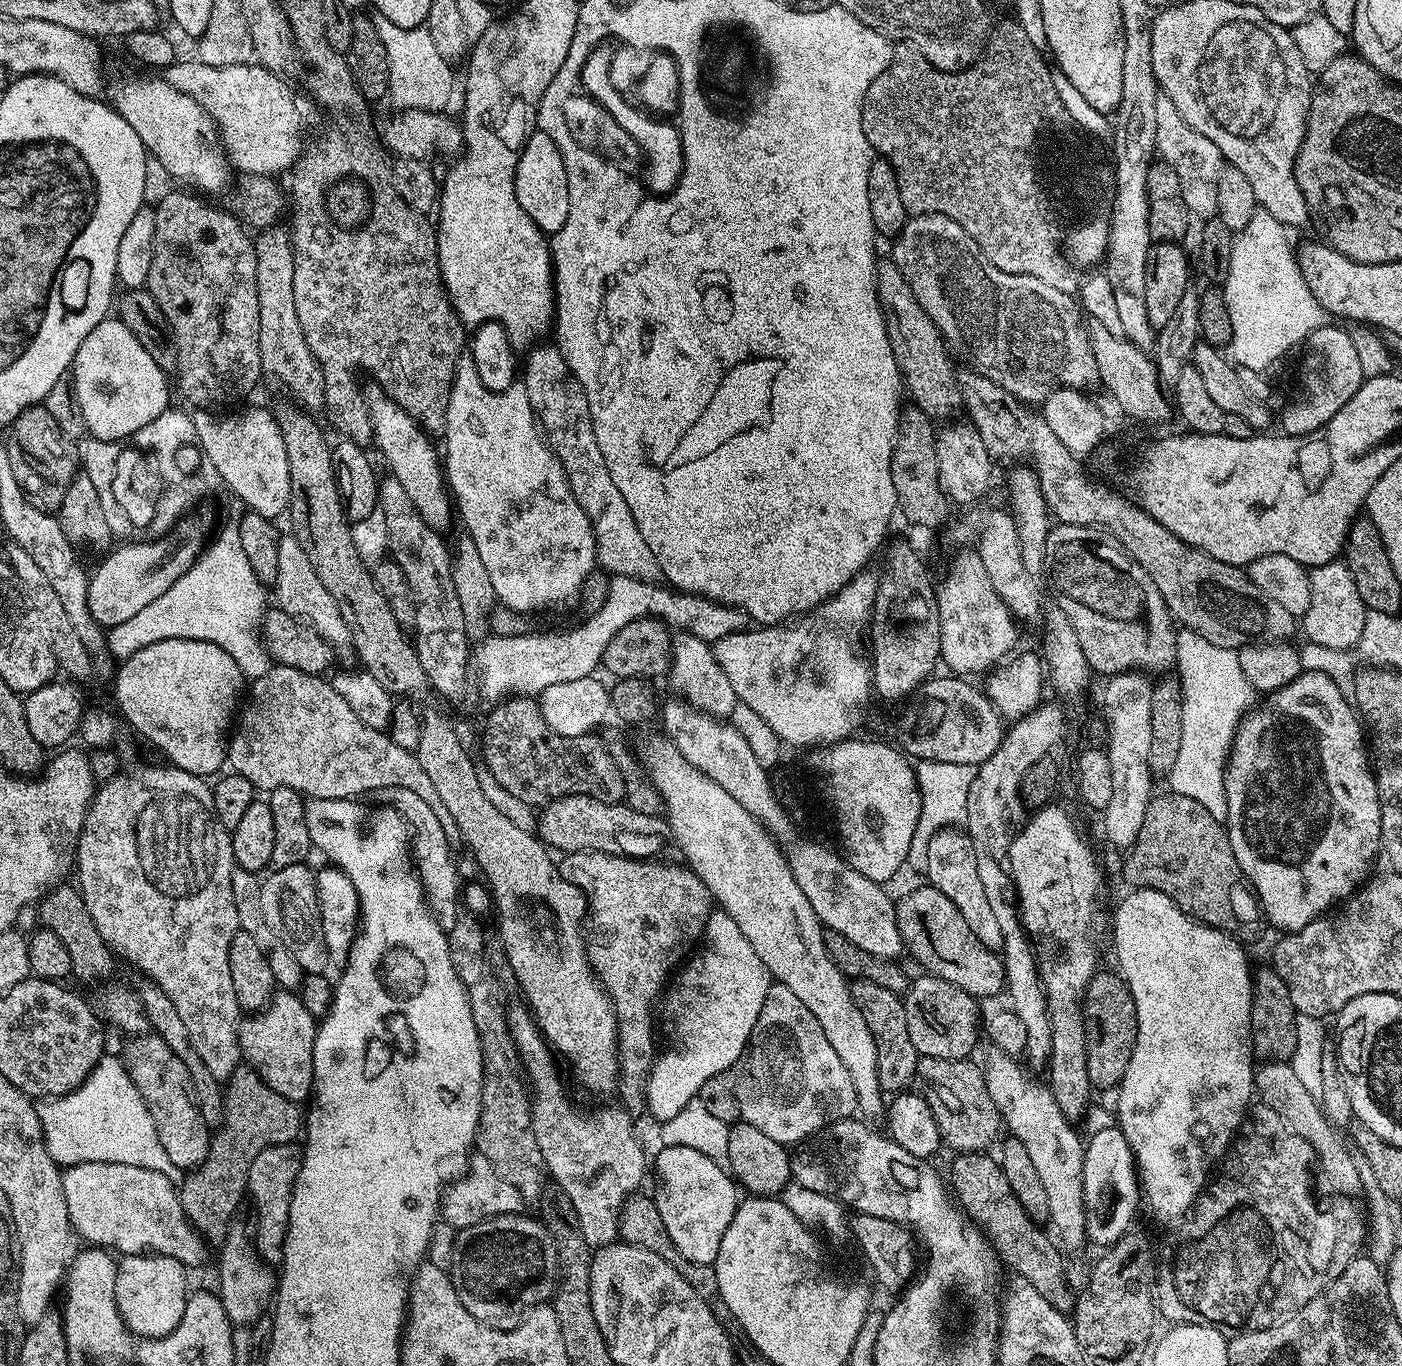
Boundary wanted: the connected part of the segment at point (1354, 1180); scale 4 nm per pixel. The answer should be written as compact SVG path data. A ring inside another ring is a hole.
M1261 1063L1254 1072L1254 1088L1259 1099L1260 1096L1264 1099L1261 1100L1263 1107L1274 1110L1274 1114L1281 1116L1299 1136L1306 1138L1306 1142L1310 1142L1315 1163L1318 1168L1320 1164L1329 1186L1334 1190L1333 1193L1353 1198L1359 1197L1361 1165L1358 1163L1357 1157L1350 1151L1346 1140L1346 1145L1344 1145L1343 1138L1332 1129L1331 1122L1324 1117L1324 1112L1320 1109L1321 1101L1312 1096L1310 1090L1306 1090L1306 1086L1302 1086L1302 1081L1298 1079L1298 1074L1294 1074L1291 1063Z

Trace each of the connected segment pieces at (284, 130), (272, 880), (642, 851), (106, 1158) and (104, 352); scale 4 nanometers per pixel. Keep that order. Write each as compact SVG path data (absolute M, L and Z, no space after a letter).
M184 58L177 59L176 63L171 64L169 68L163 69L163 79L168 81L170 86L174 86L174 90L182 90L182 94L186 94L190 98L194 98L194 102L198 102L202 106L202 110L206 110L206 114L210 114L210 118L215 122L218 129L219 139L222 141L222 147L230 161L231 167L236 168L243 174L248 176L271 176L273 178L279 177L279 172L287 173L289 170L295 168L297 160L302 155L302 143L300 144L300 135L307 130L312 124L312 108L314 104L307 95L299 96L290 85L284 81L283 75L271 72L268 68L263 68L259 62L251 64L239 64L238 66L206 66L200 63L199 59L192 58L192 60L184 60Z
M302 863L269 871L260 885L260 905L262 918L266 918L266 926L270 926L274 934L278 934L286 950L294 954L294 962L298 962L302 971L305 974L323 973L327 964L330 964L330 957L320 925L316 872L308 867L307 863Z
M563 796L543 805L538 816L538 835L549 849L560 851L560 854L605 852L611 856L629 856L632 860L652 860L670 844L670 829L663 815L640 814L625 802L607 804L593 796Z
M106 1054L94 1066L94 1070L72 1092L64 1096L48 1098L39 1105L40 1129L44 1131L44 1144L48 1152L61 1166L71 1166L82 1162L122 1162L122 1166L140 1166L142 1170L161 1172L174 1182L179 1181L182 1170L170 1162L166 1150L162 1150L162 1142L158 1138L158 1130L154 1126L154 1118L146 1106L139 1088L131 1080L124 1068L123 1059L119 1055Z
M105 318L82 338L82 346L78 346L78 354L72 359L70 375L74 382L74 390L78 398L78 406L82 406L82 418L87 435L94 440L115 440L117 442L129 439L140 428L158 418L165 410L169 409L170 392L165 375L157 362L142 348L134 334L117 318Z

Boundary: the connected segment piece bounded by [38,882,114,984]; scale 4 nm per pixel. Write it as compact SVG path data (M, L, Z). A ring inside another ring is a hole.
M61 882L51 889L39 901L40 921L43 927L49 928L58 938L62 938L62 946L66 946L66 954L70 954L72 976L92 984L95 980L108 982L113 979L112 959L114 953L105 944L102 934L98 934L98 926L94 926L94 918L90 918L90 910L86 910L86 902L82 898L79 887Z

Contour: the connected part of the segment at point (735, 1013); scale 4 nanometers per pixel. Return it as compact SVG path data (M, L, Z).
M713 910L708 915L708 920L704 923L704 935L702 937L702 948L704 944L704 961L701 964L685 963L680 971L675 973L674 979L665 987L662 993L662 999L658 1004L658 1016L664 1019L664 1032L672 1039L672 1044L676 1048L668 1048L664 1053L657 1055L652 1061L652 1069L648 1072L648 1086L646 1089L646 1109L657 1122L663 1122L674 1118L674 1114L678 1114L678 1110L682 1110L691 1100L699 1097L702 1086L706 1086L706 1082L710 1082L710 1078L725 1075L729 1070L741 1063L742 1057L745 1055L746 1049L749 1047L752 1039L752 1031L754 1030L754 1022L758 1022L758 1014L762 1014L762 1002L766 1002L766 994L768 987L773 984L773 979L769 976L766 966L762 962L762 958L758 958L758 954L754 954L754 946L750 946L750 942L746 938L746 934L742 934L742 930L738 930L738 922L734 922L734 918L730 918L730 914L726 914L722 910Z

